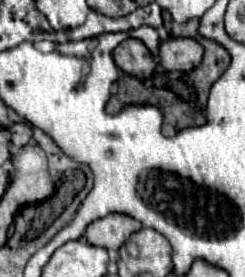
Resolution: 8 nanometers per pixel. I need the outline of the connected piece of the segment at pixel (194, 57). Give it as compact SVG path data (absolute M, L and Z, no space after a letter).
M170 38L160 44L160 62L166 70L190 72L200 64L202 46L194 38Z

